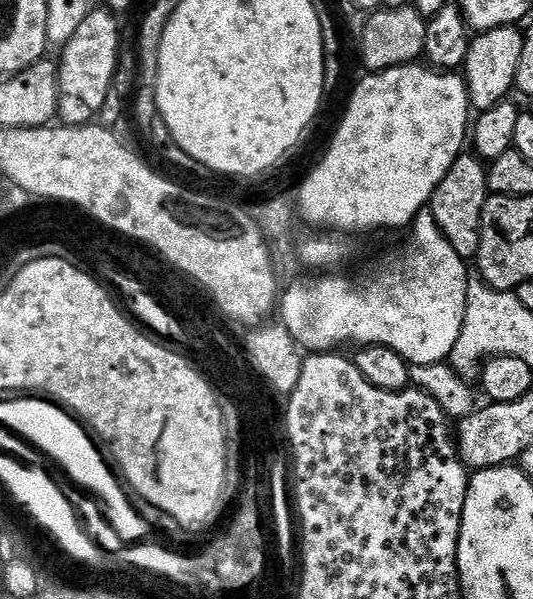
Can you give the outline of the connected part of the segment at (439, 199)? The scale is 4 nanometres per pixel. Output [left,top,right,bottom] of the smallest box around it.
[428,151,491,259]

